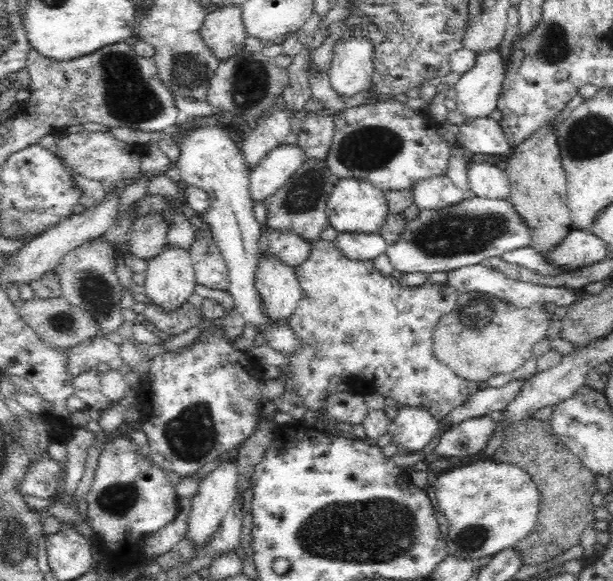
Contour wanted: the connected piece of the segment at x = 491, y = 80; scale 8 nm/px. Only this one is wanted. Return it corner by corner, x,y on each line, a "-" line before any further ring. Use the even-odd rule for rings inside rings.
499,47
478,53
475,66
454,85
456,109
466,120
488,117
497,108
506,75
504,62

